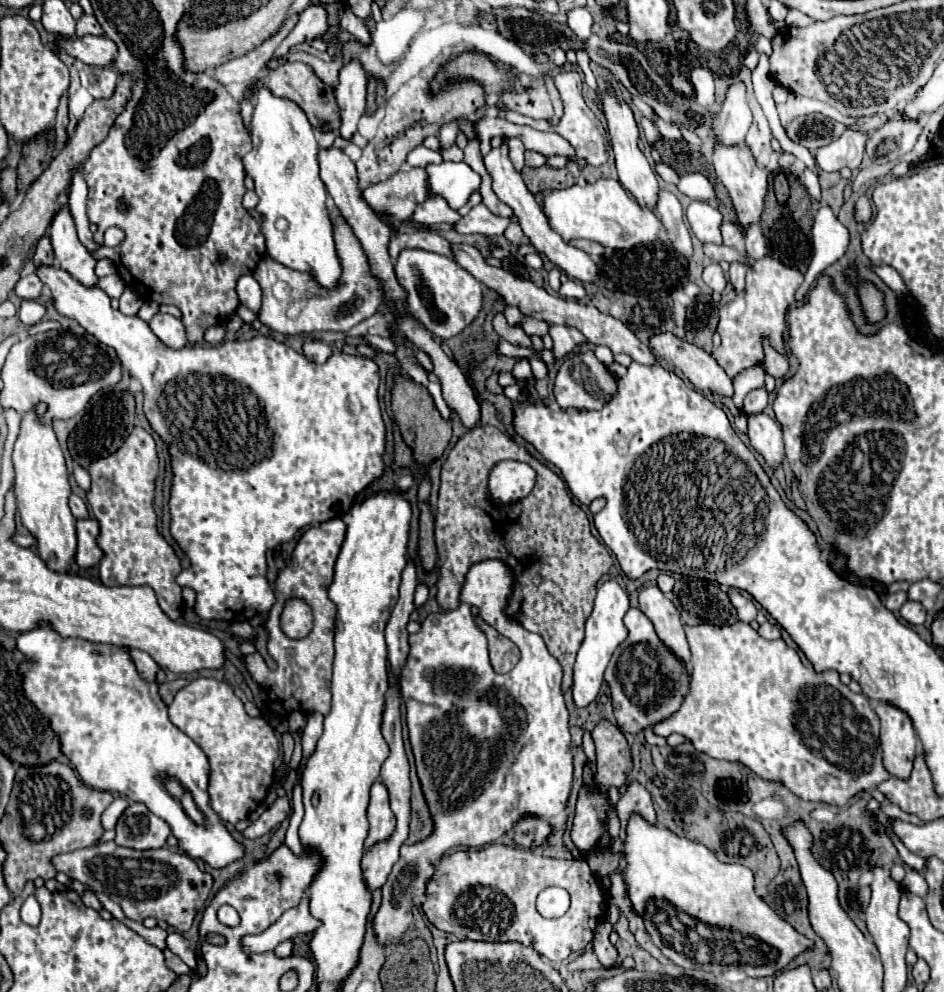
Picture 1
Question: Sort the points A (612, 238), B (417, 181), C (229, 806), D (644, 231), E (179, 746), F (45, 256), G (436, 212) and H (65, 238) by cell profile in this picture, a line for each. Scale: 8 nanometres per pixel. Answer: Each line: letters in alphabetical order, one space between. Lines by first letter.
A D
B
C
E
F
G
H

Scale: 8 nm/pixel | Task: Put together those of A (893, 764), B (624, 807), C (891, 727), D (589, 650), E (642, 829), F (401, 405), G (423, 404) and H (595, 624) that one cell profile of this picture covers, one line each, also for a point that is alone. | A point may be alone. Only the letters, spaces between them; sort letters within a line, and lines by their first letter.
A C
B
D H
E
F G

